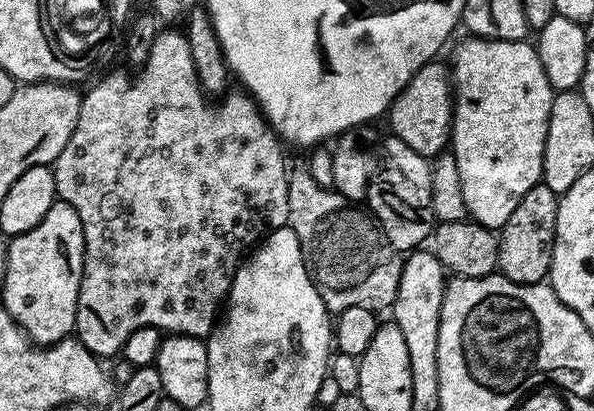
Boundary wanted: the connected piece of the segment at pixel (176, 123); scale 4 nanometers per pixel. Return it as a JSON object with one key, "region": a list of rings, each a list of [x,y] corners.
{"region":[[[181,31],[158,32],[149,58],[136,73],[134,81],[125,73],[109,73],[98,85],[90,87],[89,94],[86,92],[81,99],[79,123],[75,123],[75,131],[71,131],[67,147],[63,147],[51,166],[58,198],[75,207],[79,223],[83,223],[85,262],[73,327],[76,339],[98,359],[116,358],[124,350],[127,339],[132,333],[139,331],[139,327],[155,327],[165,335],[208,338],[218,324],[219,314],[229,296],[229,288],[233,286],[233,277],[237,274],[237,266],[241,264],[247,251],[252,250],[270,231],[284,229],[289,224],[286,150],[281,138],[270,127],[269,120],[263,116],[256,101],[248,93],[229,91],[216,103],[210,103],[201,90],[201,84],[195,75],[195,63],[191,63],[191,47]]]}

